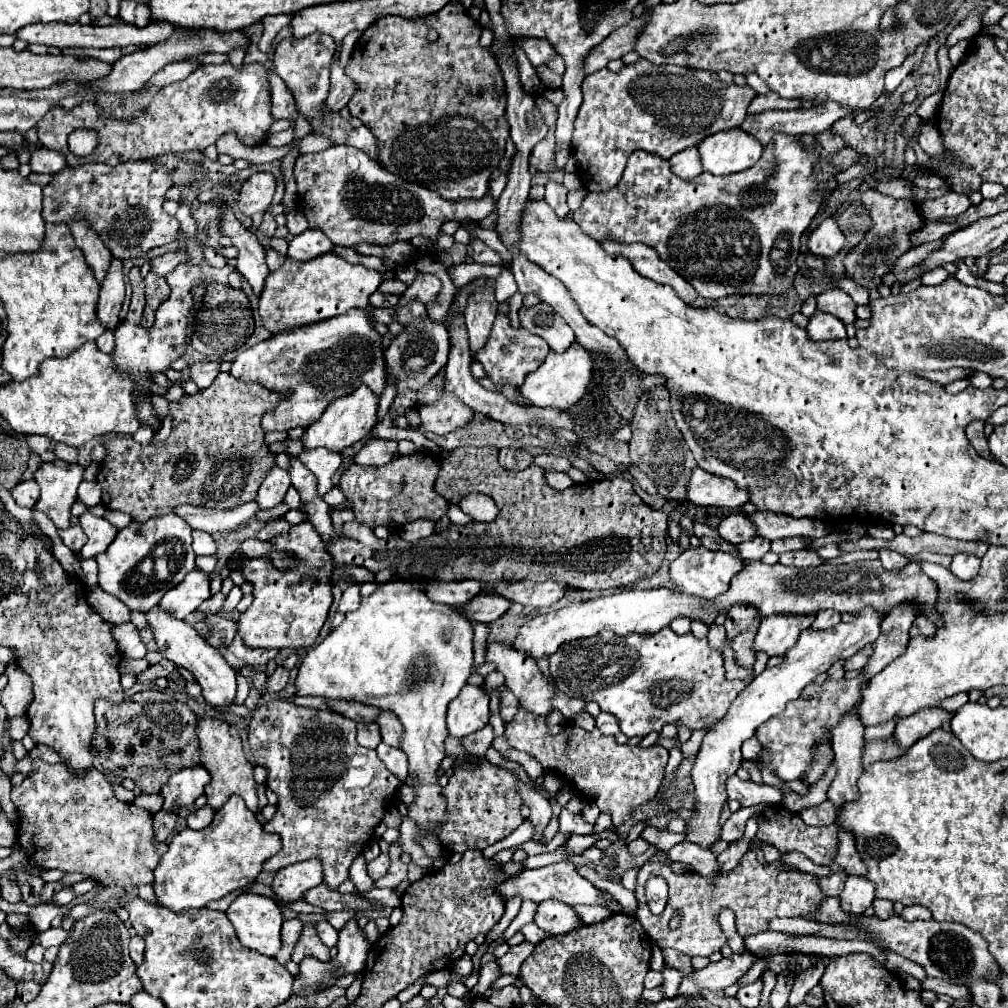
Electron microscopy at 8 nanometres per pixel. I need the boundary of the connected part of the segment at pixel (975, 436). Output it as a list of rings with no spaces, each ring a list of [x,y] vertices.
[[[981,420],[971,422],[965,432],[967,432],[967,438],[969,438],[971,446],[977,450],[977,454],[983,456],[983,458],[991,458],[991,452],[987,448],[987,438],[983,434],[983,422]]]

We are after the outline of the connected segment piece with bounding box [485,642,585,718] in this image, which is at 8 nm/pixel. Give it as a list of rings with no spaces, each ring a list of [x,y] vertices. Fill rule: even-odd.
[[[487,642],[485,646],[485,662],[495,664],[497,672],[501,672],[505,676],[505,684],[507,688],[517,696],[519,704],[525,710],[531,710],[533,714],[549,714],[551,708],[557,708],[565,718],[571,718],[579,712],[585,710],[585,700],[581,698],[571,698],[567,694],[563,694],[557,686],[549,684],[543,674],[537,668],[537,662],[533,658],[529,658],[525,652],[515,650],[513,646],[507,646],[503,642]]]

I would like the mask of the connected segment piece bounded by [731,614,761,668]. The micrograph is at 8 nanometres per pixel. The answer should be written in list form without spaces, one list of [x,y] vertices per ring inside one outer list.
[[[757,614],[753,626],[751,626],[747,632],[739,634],[739,636],[733,640],[733,644],[731,644],[731,648],[733,648],[733,652],[735,652],[735,662],[737,662],[739,666],[743,666],[743,668],[753,668],[753,664],[755,664],[753,634],[757,632],[757,622],[759,622],[759,618],[761,618],[761,614]]]

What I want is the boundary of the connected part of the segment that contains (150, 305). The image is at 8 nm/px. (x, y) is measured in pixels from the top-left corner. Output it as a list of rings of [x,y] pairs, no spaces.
[[[149,272],[145,276],[145,296],[147,296],[147,304],[145,304],[145,312],[143,312],[143,324],[147,328],[153,326],[155,320],[155,310],[159,308],[159,304],[171,294],[171,288],[167,284],[167,280],[155,272]]]

